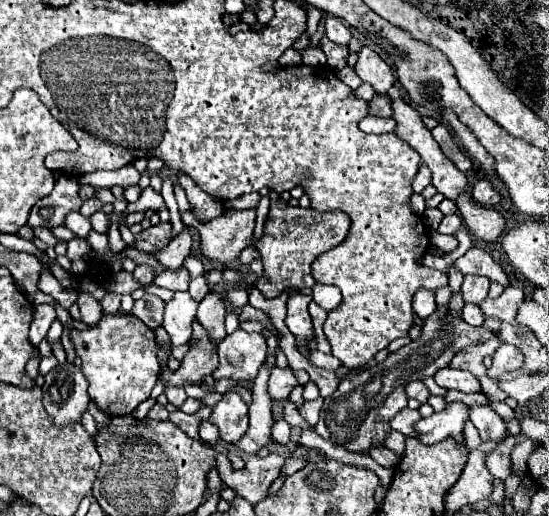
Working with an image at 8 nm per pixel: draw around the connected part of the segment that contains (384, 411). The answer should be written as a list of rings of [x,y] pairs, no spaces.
[[[436,305],[436,311],[424,319],[422,323],[422,335],[404,345],[402,349],[398,349],[396,353],[390,353],[386,357],[386,361],[374,365],[368,371],[360,371],[360,373],[350,373],[346,375],[338,389],[324,399],[322,411],[320,411],[320,421],[314,427],[314,431],[334,443],[344,447],[346,451],[352,453],[368,453],[370,447],[384,445],[384,435],[386,431],[390,431],[390,419],[402,411],[406,407],[406,375],[408,375],[408,383],[416,377],[428,377],[434,375],[438,369],[450,365],[452,357],[468,347],[468,345],[478,345],[484,343],[486,339],[490,339],[494,333],[486,331],[484,327],[472,327],[468,325],[464,319],[460,319],[458,315],[450,313],[450,307],[444,305]]]

